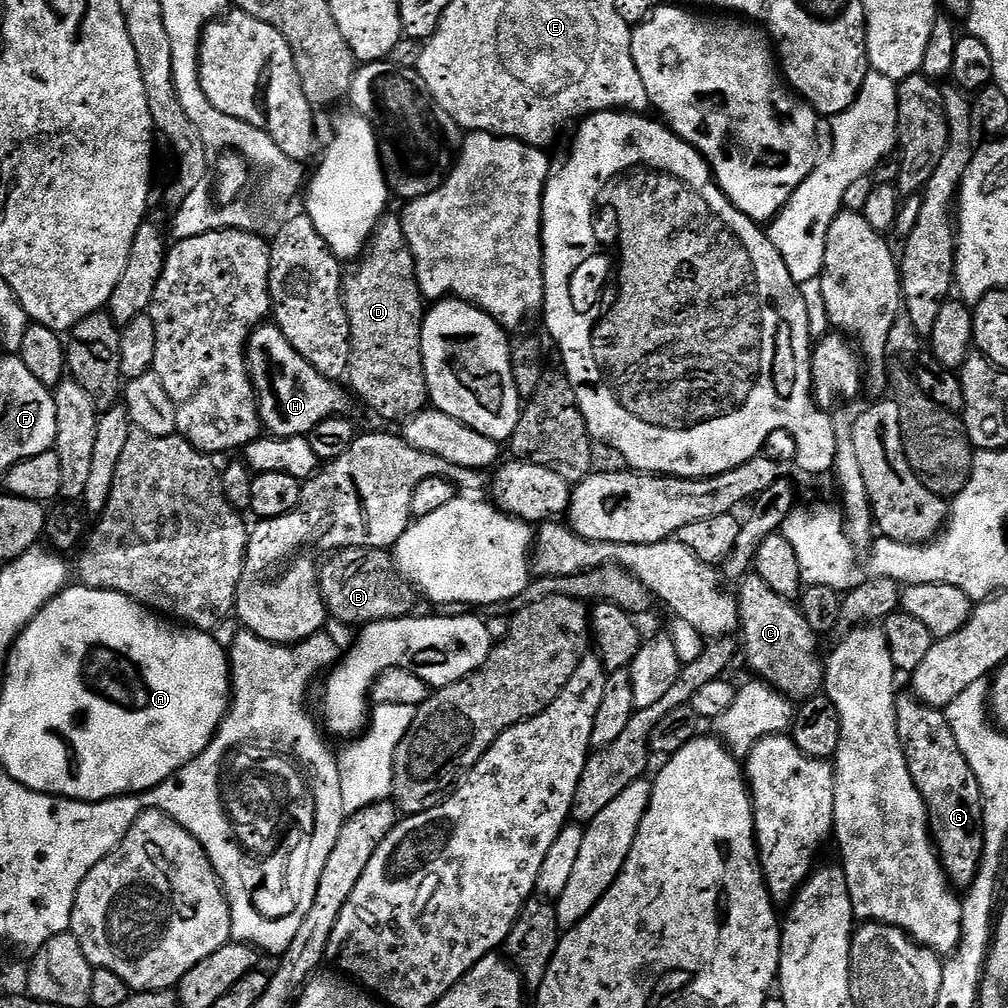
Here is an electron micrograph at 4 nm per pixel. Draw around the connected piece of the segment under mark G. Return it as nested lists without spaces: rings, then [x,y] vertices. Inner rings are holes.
[[[909,694],[909,696],[901,695],[897,699],[896,710],[904,761],[908,763],[910,778],[914,778],[914,786],[922,794],[924,804],[928,808],[930,831],[942,867],[953,881],[960,880],[963,876],[972,878],[977,873],[978,861],[984,850],[984,796],[980,793],[978,778],[970,762],[959,749],[954,730],[951,729],[950,722],[941,709],[932,708],[915,695]]]

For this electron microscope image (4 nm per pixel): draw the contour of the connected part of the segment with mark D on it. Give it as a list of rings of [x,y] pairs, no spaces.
[[[385,219],[377,227],[362,259],[356,266],[357,268],[349,276],[347,273],[342,280],[344,309],[348,311],[348,321],[352,330],[352,360],[348,363],[346,380],[352,383],[353,390],[382,419],[403,421],[416,413],[423,412],[426,408],[424,383],[426,352],[422,347],[421,337],[426,301],[420,294],[420,287],[416,285],[412,257],[408,251],[408,244],[404,241],[403,223],[399,219]]]

